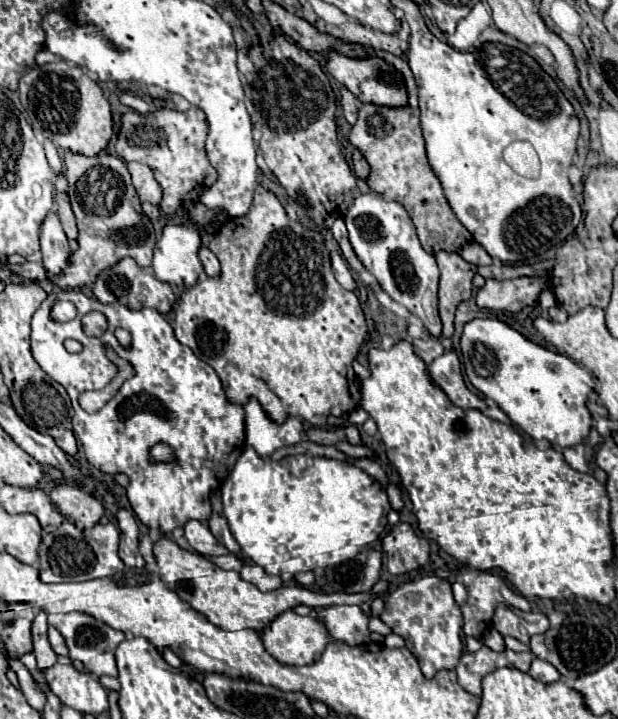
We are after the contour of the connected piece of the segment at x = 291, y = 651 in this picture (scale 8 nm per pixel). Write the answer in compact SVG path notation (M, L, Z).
M286 610L262 630L262 640L266 650L282 664L312 664L326 650L330 636L326 636L326 628L322 628L322 620L312 616L298 616L294 610Z

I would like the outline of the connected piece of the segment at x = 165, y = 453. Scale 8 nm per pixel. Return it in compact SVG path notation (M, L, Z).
M154 444L154 448L150 448L150 460L166 460L168 464L174 460L174 450L168 444Z

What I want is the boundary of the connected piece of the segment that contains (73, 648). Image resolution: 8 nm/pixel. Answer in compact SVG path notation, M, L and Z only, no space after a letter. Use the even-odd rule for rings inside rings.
M68 612L68 614L56 614L48 616L48 622L56 626L70 650L70 660L80 660L84 664L84 670L88 670L94 676L118 676L116 662L114 662L114 650L118 644L126 638L122 632L110 628L108 624L102 624L100 620L84 614L84 612Z

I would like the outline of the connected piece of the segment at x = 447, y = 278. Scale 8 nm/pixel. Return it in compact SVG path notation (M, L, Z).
M438 252L436 262L440 268L440 318L444 324L442 338L452 336L454 332L454 312L462 300L472 296L472 278L476 274L476 266L462 260L456 252Z

